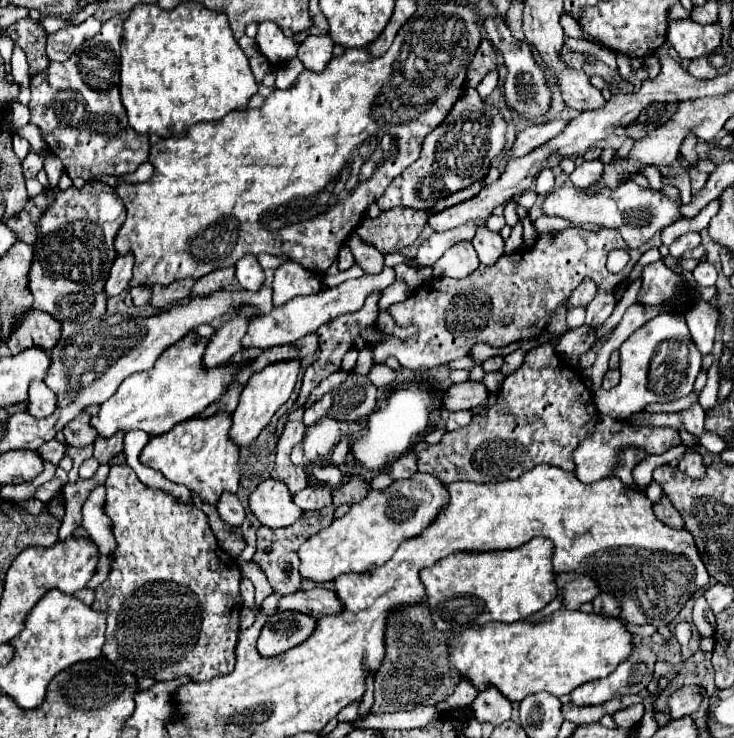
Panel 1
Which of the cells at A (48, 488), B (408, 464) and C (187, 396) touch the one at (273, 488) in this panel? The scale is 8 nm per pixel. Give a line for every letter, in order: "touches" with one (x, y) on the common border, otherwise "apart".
A: apart
B: apart
C: apart

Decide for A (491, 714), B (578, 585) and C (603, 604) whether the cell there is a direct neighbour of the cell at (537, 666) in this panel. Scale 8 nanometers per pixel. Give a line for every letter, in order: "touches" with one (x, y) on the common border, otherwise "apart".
A: touches (498, 690)
B: touches (569, 608)
C: touches (605, 616)

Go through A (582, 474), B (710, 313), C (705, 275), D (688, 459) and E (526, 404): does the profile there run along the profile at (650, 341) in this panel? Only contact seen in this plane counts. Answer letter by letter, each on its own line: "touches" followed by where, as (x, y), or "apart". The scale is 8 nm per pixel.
A: touches (615, 418)
B: touches (691, 335)
C: apart
D: apart
E: touches (595, 404)

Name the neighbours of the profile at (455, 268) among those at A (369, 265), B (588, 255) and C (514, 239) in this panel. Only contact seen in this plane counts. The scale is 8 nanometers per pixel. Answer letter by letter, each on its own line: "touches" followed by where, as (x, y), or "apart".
A: apart
B: touches (457, 278)
C: apart

